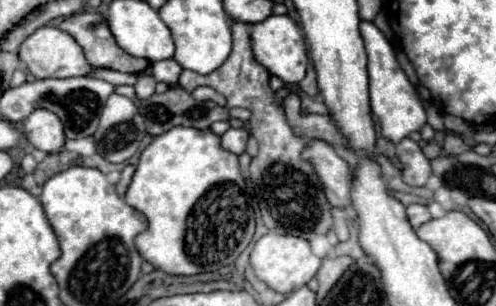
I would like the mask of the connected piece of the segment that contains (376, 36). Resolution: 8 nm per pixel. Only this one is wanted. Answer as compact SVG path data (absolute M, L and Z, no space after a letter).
M363 22L363 26L359 26L359 28L361 28L361 36L363 36L363 42L365 42L367 56L369 56L367 72L369 72L371 110L379 120L381 134L387 140L397 144L401 138L409 136L411 132L421 130L421 126L425 124L425 108L423 108L419 96L417 96L413 84L409 82L407 74L401 70L397 56L393 52L393 46L385 38L385 34L373 22Z

